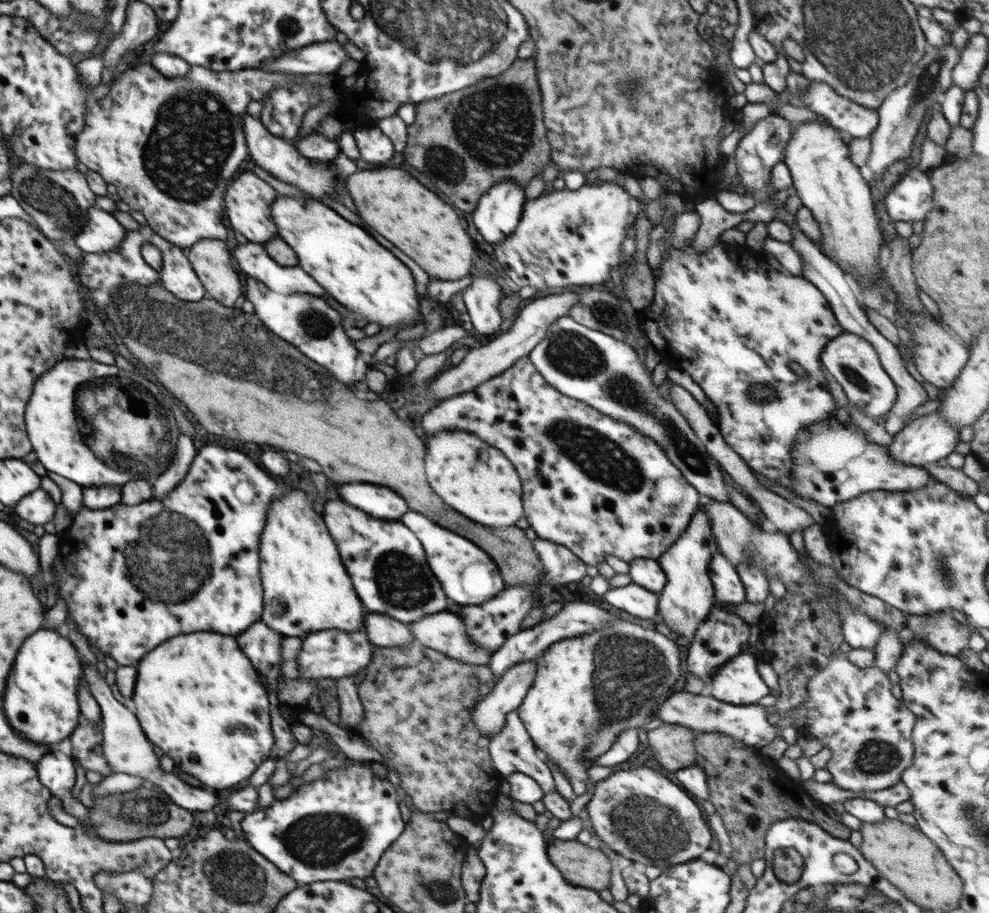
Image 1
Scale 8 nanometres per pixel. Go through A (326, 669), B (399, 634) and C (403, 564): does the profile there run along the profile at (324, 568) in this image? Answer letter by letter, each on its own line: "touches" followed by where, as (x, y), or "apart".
A: touches (331, 629)
B: touches (363, 620)
C: touches (343, 563)

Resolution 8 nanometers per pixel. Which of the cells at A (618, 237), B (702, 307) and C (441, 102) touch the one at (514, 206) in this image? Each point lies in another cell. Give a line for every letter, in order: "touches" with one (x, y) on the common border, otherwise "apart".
A: touches (515, 227)
B: apart
C: touches (492, 184)

